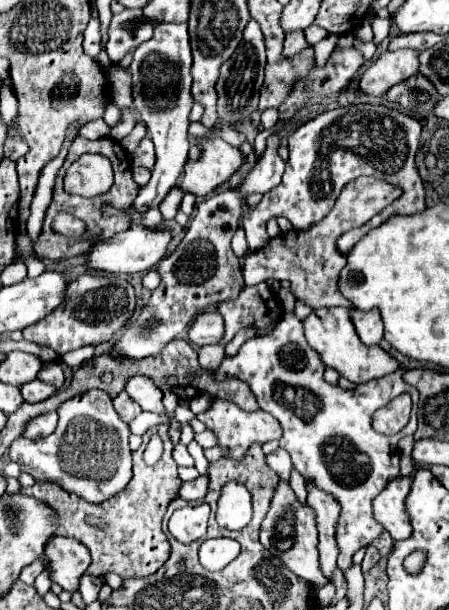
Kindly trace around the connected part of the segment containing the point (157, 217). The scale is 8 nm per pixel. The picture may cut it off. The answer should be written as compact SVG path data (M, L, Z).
M131 207L131 209L129 209L129 215L131 215L131 221L133 221L133 223L147 223L147 227L159 227L161 221L163 221L161 211L159 211L157 207L149 209L145 215L139 215L139 213Z

